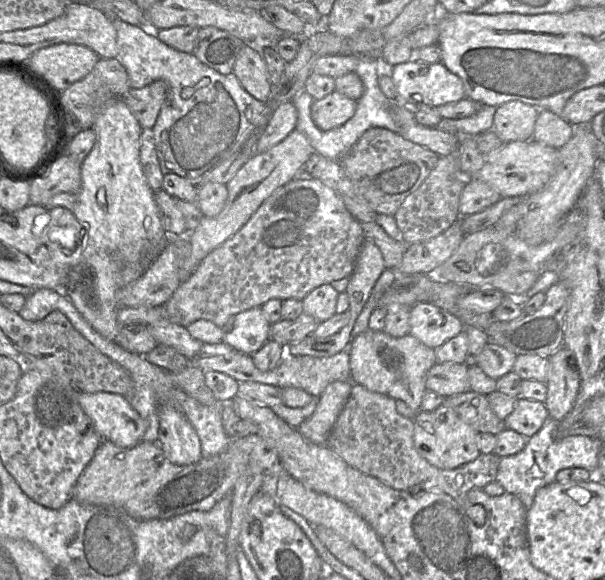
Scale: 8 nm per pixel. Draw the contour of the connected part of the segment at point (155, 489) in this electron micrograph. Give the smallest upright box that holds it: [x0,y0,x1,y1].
[72,435,279,520]

